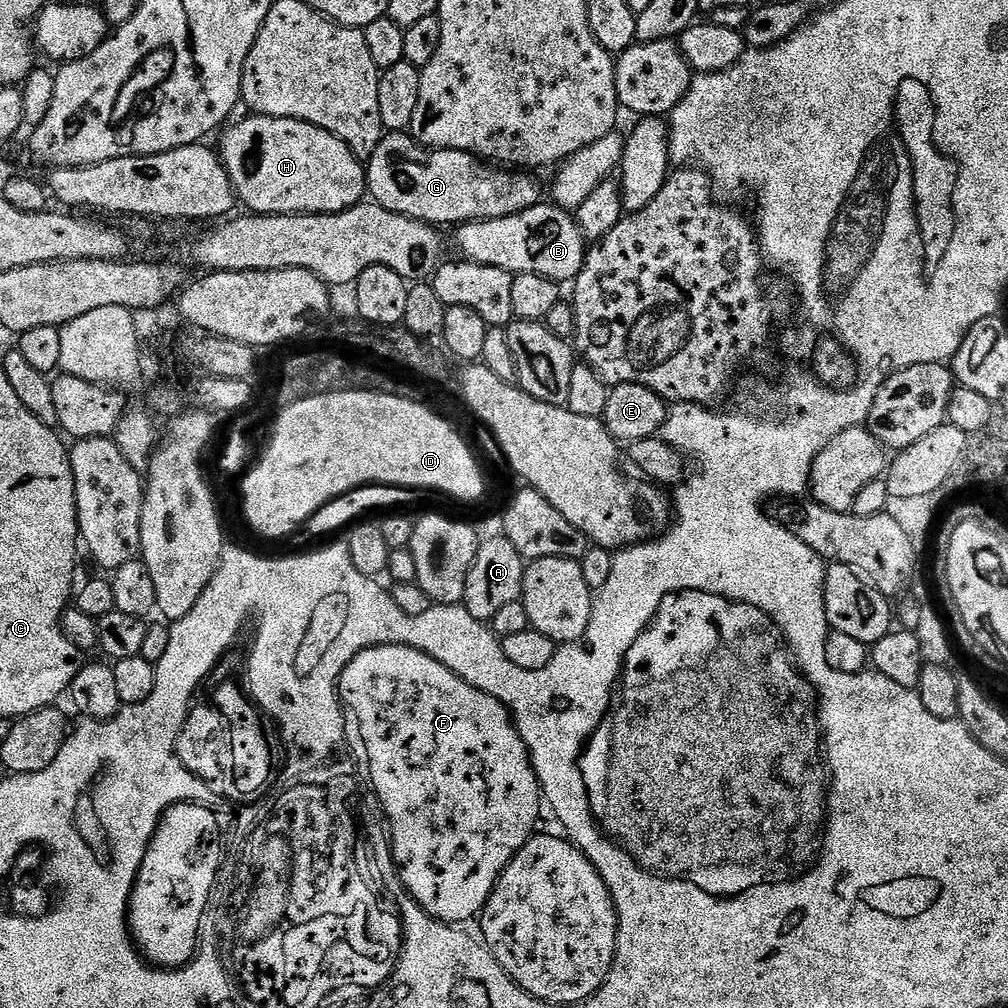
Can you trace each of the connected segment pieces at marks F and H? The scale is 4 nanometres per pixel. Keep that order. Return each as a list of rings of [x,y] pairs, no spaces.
[[[384,644],[380,648],[367,648],[342,670],[340,675],[340,704],[348,720],[348,732],[352,732],[352,744],[356,744],[356,752],[364,756],[364,764],[372,768],[372,780],[376,780],[376,792],[380,792],[380,800],[384,800],[386,813],[392,816],[392,834],[390,843],[392,856],[400,856],[400,864],[404,864],[404,880],[406,890],[416,893],[423,900],[425,908],[431,909],[438,916],[449,919],[467,919],[475,921],[488,905],[488,899],[496,881],[504,873],[504,867],[516,857],[518,850],[537,831],[536,819],[542,808],[542,793],[532,762],[528,758],[528,748],[522,742],[512,716],[502,702],[498,702],[490,694],[470,686],[458,674],[454,674],[442,662],[430,658],[425,652],[410,648],[407,644]]]
[[[249,115],[249,120],[240,120],[224,137],[220,140],[218,155],[224,162],[224,169],[228,172],[228,177],[232,183],[233,193],[241,205],[245,204],[247,211],[252,214],[262,216],[295,216],[297,214],[307,214],[310,216],[323,216],[329,212],[345,212],[347,208],[355,208],[366,196],[366,168],[361,157],[356,156],[334,134],[322,130],[313,124],[307,124],[301,120],[291,120],[290,118],[278,118],[277,116],[257,116]]]

